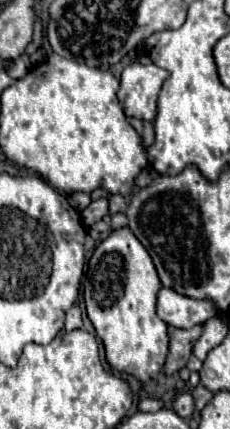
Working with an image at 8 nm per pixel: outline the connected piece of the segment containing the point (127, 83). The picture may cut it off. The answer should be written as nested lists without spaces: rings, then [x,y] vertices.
[[[129,64],[121,74],[121,88],[117,92],[123,112],[131,118],[153,122],[157,116],[157,98],[167,76],[155,64]]]

